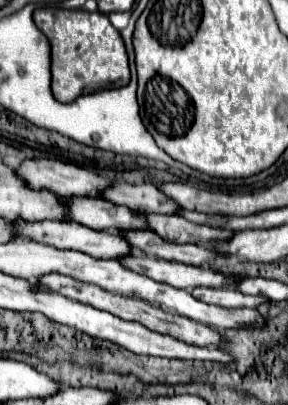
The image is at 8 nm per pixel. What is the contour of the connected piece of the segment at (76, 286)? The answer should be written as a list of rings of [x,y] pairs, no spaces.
[[[48,273],[46,277],[40,277],[38,281],[42,281],[42,285],[46,285],[46,289],[50,291],[58,291],[74,301],[80,301],[80,303],[86,303],[86,305],[92,305],[96,309],[102,309],[102,311],[108,311],[120,319],[126,319],[126,321],[136,321],[136,323],[142,323],[144,327],[148,327],[150,331],[156,331],[156,333],[164,333],[164,335],[170,335],[174,339],[180,339],[180,341],[186,341],[186,343],[192,343],[192,345],[202,345],[202,347],[216,347],[222,337],[216,329],[208,327],[208,325],[202,325],[198,321],[192,321],[188,317],[180,317],[180,315],[174,315],[174,313],[168,313],[168,311],[162,311],[160,307],[156,305],[150,305],[146,301],[140,301],[136,297],[124,297],[124,295],[116,295],[116,293],[110,293],[110,291],[104,291],[104,289],[98,289],[98,285],[90,285],[90,283],[82,283],[82,281],[76,281],[74,277],[66,277],[66,275],[60,275],[60,273]]]

